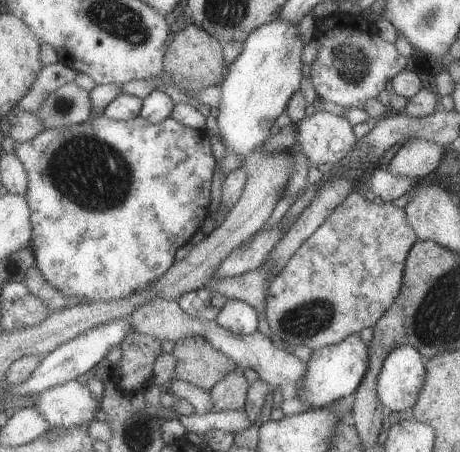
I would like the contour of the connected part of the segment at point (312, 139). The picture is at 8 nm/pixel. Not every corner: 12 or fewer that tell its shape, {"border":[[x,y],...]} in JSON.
{"border":[[316,111],[298,123],[301,152],[332,166],[357,141],[343,117]]}

